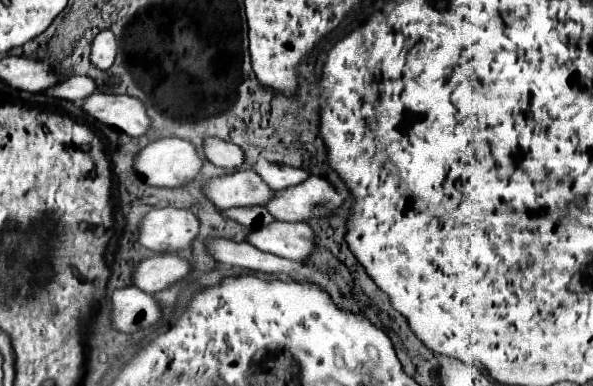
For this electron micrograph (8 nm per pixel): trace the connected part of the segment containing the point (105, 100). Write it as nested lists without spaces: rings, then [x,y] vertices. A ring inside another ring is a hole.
[[[93,93],[81,101],[81,109],[101,125],[117,127],[131,137],[139,137],[149,129],[145,105],[135,97]]]

